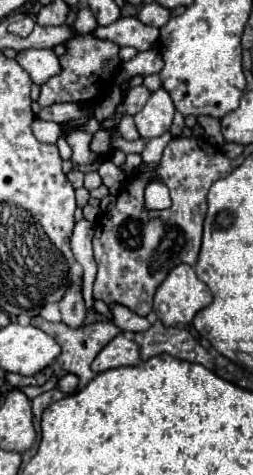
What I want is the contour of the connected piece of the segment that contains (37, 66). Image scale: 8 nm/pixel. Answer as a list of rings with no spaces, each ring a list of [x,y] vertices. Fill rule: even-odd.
[[[26,49],[16,55],[16,61],[36,85],[44,85],[50,77],[54,77],[60,71],[58,57],[52,49]]]

